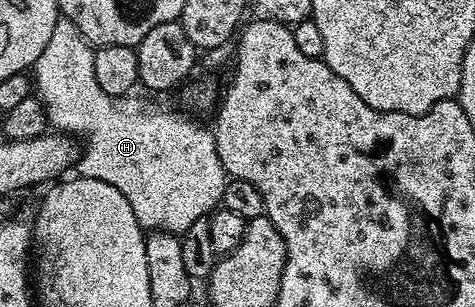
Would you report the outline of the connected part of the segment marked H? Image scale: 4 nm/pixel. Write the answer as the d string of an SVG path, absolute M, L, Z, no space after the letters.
M61 17L53 29L53 37L49 37L45 49L41 49L41 57L37 57L33 68L33 91L43 102L48 124L56 132L70 133L81 141L78 174L84 179L113 185L113 189L129 201L133 217L137 217L139 224L148 232L182 233L193 225L193 221L207 219L222 204L223 190L229 178L221 165L221 157L217 157L214 130L186 119L179 111L162 111L143 99L105 93L105 89L97 85L97 76L93 74L94 56L95 52L86 37L70 21Z

